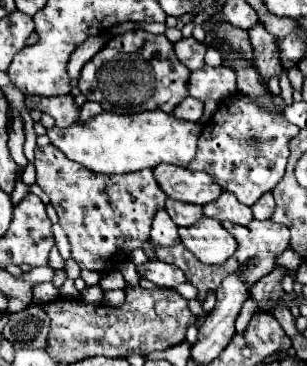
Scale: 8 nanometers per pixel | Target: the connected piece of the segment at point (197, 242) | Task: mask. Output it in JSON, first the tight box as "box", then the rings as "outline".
{"box":[178,216,238,264],"outline":[[[206,216],[194,226],[178,228],[178,234],[182,244],[204,264],[222,264],[238,248],[232,234],[224,230],[218,220]]]}

